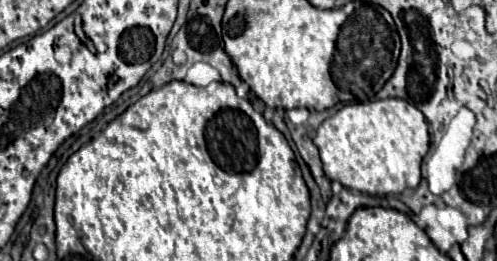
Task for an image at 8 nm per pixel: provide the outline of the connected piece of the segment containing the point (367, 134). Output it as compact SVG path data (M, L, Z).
M393 97L343 105L319 125L313 141L331 181L369 195L399 195L405 189L415 189L421 181L421 161L429 149L423 113L415 105Z

